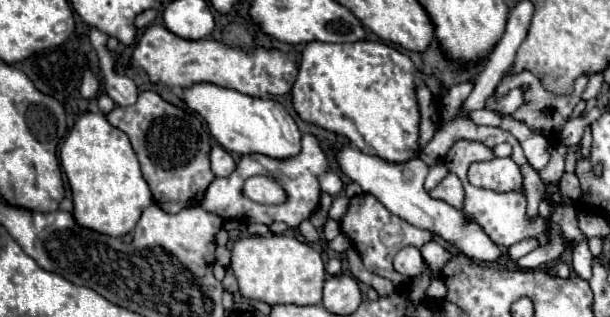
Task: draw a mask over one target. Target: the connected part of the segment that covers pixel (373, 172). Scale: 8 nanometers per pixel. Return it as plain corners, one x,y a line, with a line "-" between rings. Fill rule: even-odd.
349,145
349,147
343,147
343,149
337,151
337,163
341,165
343,173
349,179
359,183
365,193
375,195
393,215
409,221
411,225
415,225
419,229
431,231
433,235
437,235
443,241
457,247
461,253
465,253
473,261
497,263
499,259
503,259
505,253
499,249
499,245
495,245
487,237
487,233
479,227
479,223
475,219
471,219
465,211
459,211
459,209
451,207
449,203
433,199
423,189
423,181
425,181
425,177
429,173
429,167
419,157
415,157
415,159
411,159
407,163
389,163
389,161
383,161
379,157
365,155
359,149

